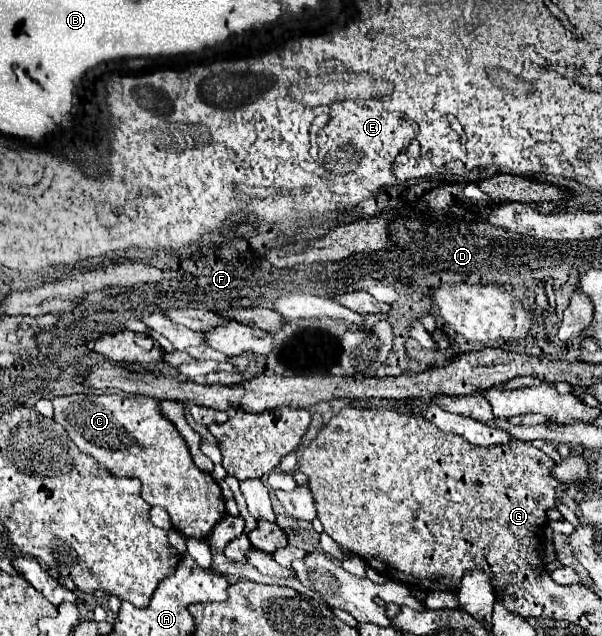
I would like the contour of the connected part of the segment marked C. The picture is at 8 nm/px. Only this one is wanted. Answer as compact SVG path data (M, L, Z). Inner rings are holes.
M111 391L105 395L83 395L83 393L61 395L61 397L53 397L51 403L55 407L55 421L65 427L65 431L69 433L73 443L79 447L79 451L93 453L93 457L103 467L107 467L113 475L139 479L143 485L143 489L141 489L143 499L149 505L163 507L171 515L171 523L173 523L175 531L179 531L187 537L207 539L211 529L215 527L215 523L225 517L225 499L221 495L217 481L209 473L203 473L195 467L183 437L179 435L175 425L161 415L159 403L155 399L143 397L143 395L127 395L127 393Z

